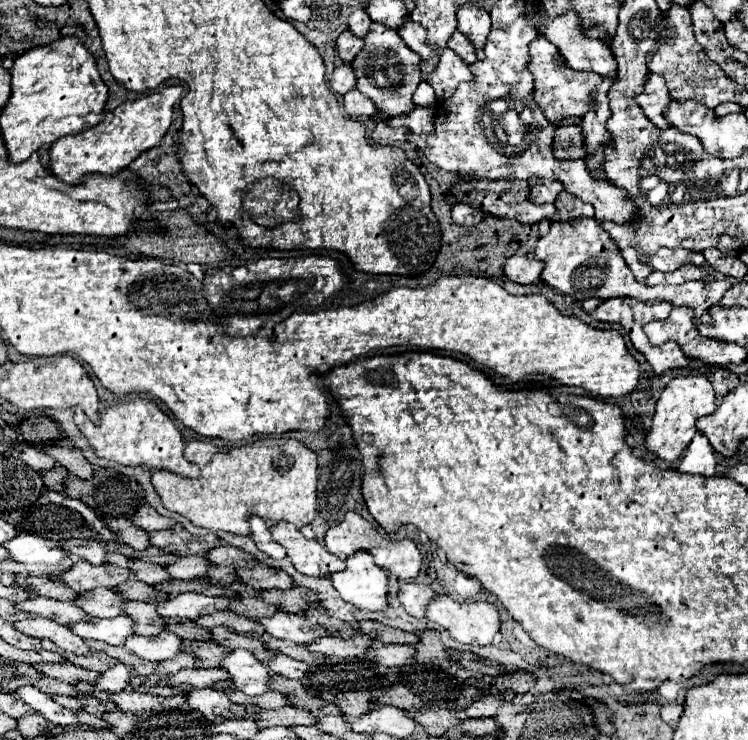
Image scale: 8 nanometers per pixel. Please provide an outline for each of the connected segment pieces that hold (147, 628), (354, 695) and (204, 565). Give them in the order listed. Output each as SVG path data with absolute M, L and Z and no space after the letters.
M126 602L122 604L122 612L134 620L134 632L138 636L152 636L164 630L164 618L156 616L156 604Z
M342 692L342 694L336 694L336 700L334 704L342 710L344 716L358 716L360 712L368 712L370 708L370 700L368 696L364 694L358 694L358 692Z
M186 556L186 558L178 558L174 564L166 566L166 572L170 578L196 578L196 576L204 576L204 572L210 568L210 562L206 560L206 556Z

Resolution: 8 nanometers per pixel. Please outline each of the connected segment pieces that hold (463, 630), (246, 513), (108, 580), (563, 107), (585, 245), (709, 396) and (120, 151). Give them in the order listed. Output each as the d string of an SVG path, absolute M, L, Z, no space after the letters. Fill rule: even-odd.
M436 596L426 618L442 626L450 638L468 646L488 646L500 632L500 614L488 602L458 604L450 596Z
M260 438L252 446L240 446L230 450L218 450L208 442L194 440L184 450L186 458L202 470L202 476L196 480L184 480L184 476L176 476L170 472L154 472L152 484L162 498L162 504L170 512L178 512L186 516L194 526L208 528L212 532L224 530L236 536L250 536L250 516L260 516L262 520L270 520L270 526L278 522L290 522L298 530L310 524L316 516L316 484L318 484L318 464L316 454L308 450L302 442L292 438Z
M74 560L72 568L62 572L58 576L66 586L70 586L76 592L82 590L92 590L98 586L118 586L124 580L128 580L128 570L114 566L114 564L102 564L102 566L92 566L84 564L84 560Z
M540 36L532 42L530 52L532 52L530 72L534 74L534 96L536 96L536 102L540 104L546 120L560 124L566 118L582 118L590 110L592 96L594 96L598 84L602 82L602 78L592 76L592 72L588 74L588 72L570 70L566 64L558 62L558 58L560 58L558 48L544 36Z
M580 220L578 226L572 224L550 224L550 232L538 240L536 258L544 262L544 270L540 278L560 294L570 296L576 302L584 302L590 298L610 300L616 297L636 298L642 302L650 300L668 300L674 306L688 306L694 310L696 318L702 316L704 310L718 304L724 292L732 286L728 280L714 282L686 282L686 284L654 285L638 284L630 268L624 262L620 248L614 244L610 234L594 220ZM584 292L592 292L594 296L584 296Z
M676 376L660 394L660 400L656 404L656 412L652 418L652 428L646 436L646 450L656 454L662 460L676 462L682 452L688 448L696 434L696 420L702 416L708 416L716 410L716 398L712 384L706 376Z
M164 86L154 94L142 96L134 102L126 102L118 106L114 112L108 112L106 118L94 128L76 134L64 136L50 146L50 170L56 178L66 184L80 184L80 178L88 174L104 174L114 176L120 170L128 168L142 152L154 148L162 136L168 132L172 124L174 104L184 96L182 86Z

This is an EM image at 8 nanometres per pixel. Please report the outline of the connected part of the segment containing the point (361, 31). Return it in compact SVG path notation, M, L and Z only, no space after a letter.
M356 10L350 20L348 20L348 30L358 36L358 38L364 38L368 34L368 26L370 26L372 20L368 20L368 14L364 10Z

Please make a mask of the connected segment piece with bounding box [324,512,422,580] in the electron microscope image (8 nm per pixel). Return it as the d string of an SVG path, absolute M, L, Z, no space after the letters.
M348 512L340 524L336 524L334 528L330 528L328 534L326 534L326 538L324 538L324 544L326 544L326 548L328 548L334 556L338 556L338 558L342 558L342 560L346 560L348 556L356 554L358 550L370 552L380 568L388 570L390 574L394 574L394 576L398 576L398 578L402 578L402 580L414 580L414 578L420 574L422 554L420 554L420 550L416 548L416 544L414 544L412 540L394 542L394 540L390 540L388 536L382 536L368 520L364 520L364 518L358 516L356 512Z

